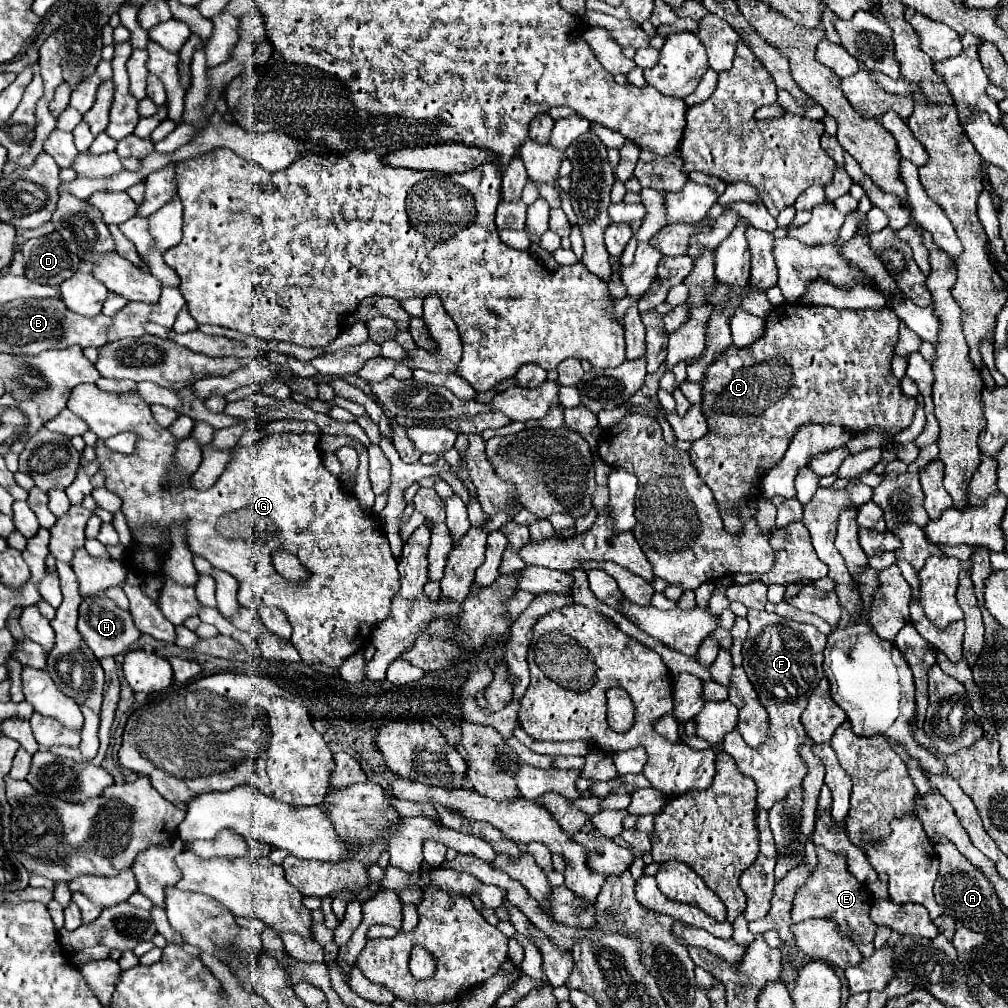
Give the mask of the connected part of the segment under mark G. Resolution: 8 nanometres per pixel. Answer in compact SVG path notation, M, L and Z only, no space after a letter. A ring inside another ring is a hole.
M79 384L73 388L67 408L87 422L89 430L99 436L95 454L99 460L99 470L105 474L105 488L123 500L123 514L129 528L135 530L145 524L159 526L163 535L170 540L171 528L179 524L189 530L189 548L193 554L205 556L215 568L229 572L239 582L239 602L249 608L257 606L277 606L285 610L293 636L291 642L301 654L305 664L325 664L329 668L339 668L351 654L361 650L369 640L375 624L389 616L389 604L399 588L397 562L389 550L389 542L377 526L377 520L359 506L355 496L343 490L337 476L325 470L319 450L319 434L271 434L263 436L257 444L249 448L239 448L233 452L235 462L225 466L213 488L207 492L193 490L185 484L181 490L161 492L161 482L167 482L169 466L173 464L173 452L177 440L171 432L159 426L149 410L149 404L137 396L137 392L105 392L95 384ZM119 432L135 432L137 444L133 454L117 454L109 450L103 440ZM275 550L289 550L299 556L311 572L311 578L303 586L289 584L279 576L271 564L271 554Z

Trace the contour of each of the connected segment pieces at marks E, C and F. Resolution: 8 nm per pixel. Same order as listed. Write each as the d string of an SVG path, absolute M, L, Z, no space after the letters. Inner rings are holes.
M815 846L817 852L817 868L809 874L807 882L797 890L791 918L793 922L803 922L809 918L829 918L835 920L837 930L847 936L853 944L869 944L877 932L877 924L869 918L871 892L865 884L861 884L849 870L847 858L843 852L829 852L827 848Z
M785 302L769 312L763 338L749 348L729 346L729 350L707 368L703 380L703 416L709 430L703 438L691 442L687 454L701 480L711 488L729 534L743 530L737 504L761 496L761 478L785 456L801 426L833 424L853 434L877 428L885 432L891 442L897 432L911 424L917 400L901 392L899 380L891 372L899 324L901 320L887 306L879 310L835 310L828 306Z
M749 610L747 614L749 620L749 632L747 632L747 640L743 646L743 668L751 680L751 684L757 690L757 696L761 700L761 704L767 710L767 722L769 722L769 740L765 744L761 744L759 748L751 750L751 756L733 756L737 760L737 768L755 780L757 784L757 808L755 812L761 810L771 810L771 806L779 800L783 800L793 788L801 786L801 780L807 772L805 762L799 756L799 746L807 740L805 728L799 722L801 712L805 710L805 704L813 692L813 688L821 682L823 678L823 650L827 644L827 638L813 626L809 624L799 624L793 620L785 620L777 614L769 614L769 612L759 612L759 610Z

